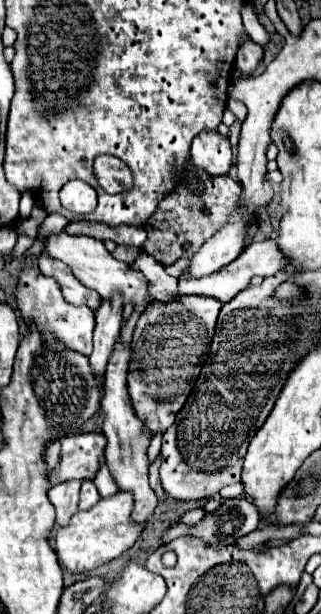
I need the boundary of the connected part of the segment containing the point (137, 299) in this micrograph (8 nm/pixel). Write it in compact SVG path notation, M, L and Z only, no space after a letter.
M66 231L62 233L50 233L44 237L44 249L46 255L50 255L52 259L58 259L62 263L66 263L72 273L90 289L96 289L102 299L110 299L114 291L120 291L124 295L124 303L134 303L134 307L138 307L140 303L144 303L144 299L148 297L148 289L146 289L146 281L142 277L140 271L134 271L128 267L128 263L114 259L102 241L88 237L88 235L68 235Z

